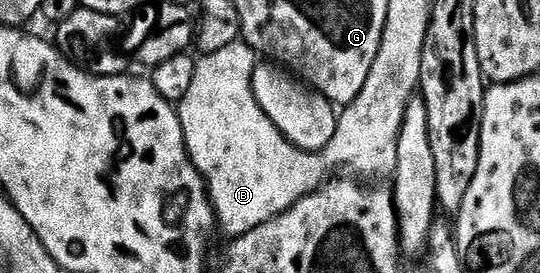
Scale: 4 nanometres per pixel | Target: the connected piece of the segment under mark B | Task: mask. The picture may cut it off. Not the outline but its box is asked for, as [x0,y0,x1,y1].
[179,40,330,236]

